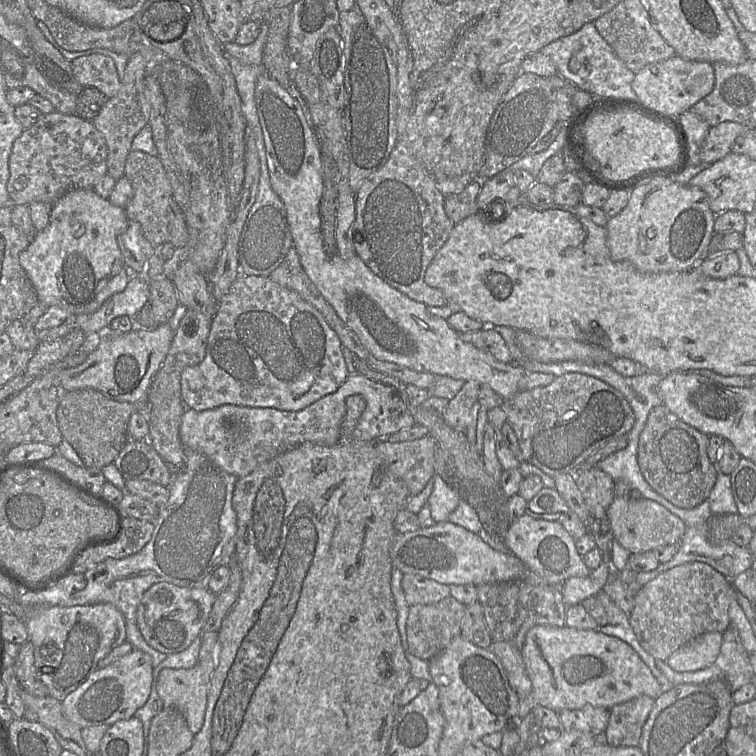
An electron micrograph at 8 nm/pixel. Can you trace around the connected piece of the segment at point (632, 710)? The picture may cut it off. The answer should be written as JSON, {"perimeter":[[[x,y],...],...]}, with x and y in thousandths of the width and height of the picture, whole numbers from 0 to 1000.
{"perimeter":[[[845,921],[808,937],[800,966],[803,983],[823,985],[847,981],[865,930],[866,925],[858,921]]]}

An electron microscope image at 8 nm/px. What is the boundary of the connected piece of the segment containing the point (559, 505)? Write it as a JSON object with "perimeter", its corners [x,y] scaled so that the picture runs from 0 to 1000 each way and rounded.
{"perimeter":[[[718,644],[697,665],[696,679],[706,687],[739,690],[754,672],[734,646]]]}

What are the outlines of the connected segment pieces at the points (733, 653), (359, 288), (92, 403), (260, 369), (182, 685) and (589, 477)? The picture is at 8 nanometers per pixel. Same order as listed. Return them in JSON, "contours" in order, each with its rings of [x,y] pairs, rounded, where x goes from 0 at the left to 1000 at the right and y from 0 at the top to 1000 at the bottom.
{"contours":[[[[972,831],[956,837],[954,861],[947,874],[938,882],[914,889],[892,888],[889,906],[929,905],[958,898],[968,915],[996,901],[996,886],[991,865]]],[[[351,95],[340,103],[336,131],[358,247],[377,272],[388,327],[397,348],[419,384],[479,455],[501,476],[552,492],[647,509],[668,530],[684,521],[687,504],[697,493],[692,485],[661,479],[649,468],[612,451],[590,422],[570,417],[562,402],[513,377],[475,339],[454,343],[446,335],[431,332],[423,288],[429,253],[425,196],[403,139]]],[[[112,513],[89,517],[74,544],[75,558],[83,579],[89,582],[112,618],[134,622],[151,611],[169,583],[169,562],[180,537],[142,526],[134,519]]],[[[317,362],[288,398],[266,480],[239,493],[239,529],[247,541],[271,544],[307,534],[324,538],[397,544],[443,519],[462,492],[446,440],[427,417],[393,388],[372,380],[356,366]]],[[[272,836],[266,840],[267,852],[259,880],[253,884],[217,884],[209,894],[208,915],[218,937],[235,939],[245,950],[255,971],[262,970],[270,956],[274,918],[279,894],[286,882],[288,866],[288,836]]],[[[791,618],[759,626],[774,668],[784,685],[803,685],[802,677],[813,653],[813,636]]]]}

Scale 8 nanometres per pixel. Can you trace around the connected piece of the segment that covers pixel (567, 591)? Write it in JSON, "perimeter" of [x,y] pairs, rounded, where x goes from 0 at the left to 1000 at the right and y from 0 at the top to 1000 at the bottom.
{"perimeter":[[[796,733],[794,747],[776,763],[757,763],[742,774],[742,784],[749,802],[769,799],[774,792],[790,787],[804,770],[812,755],[806,733]]]}

